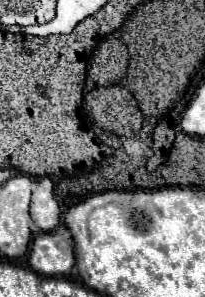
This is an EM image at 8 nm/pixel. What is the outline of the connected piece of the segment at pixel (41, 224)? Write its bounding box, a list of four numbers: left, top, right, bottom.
[31,176,61,232]

